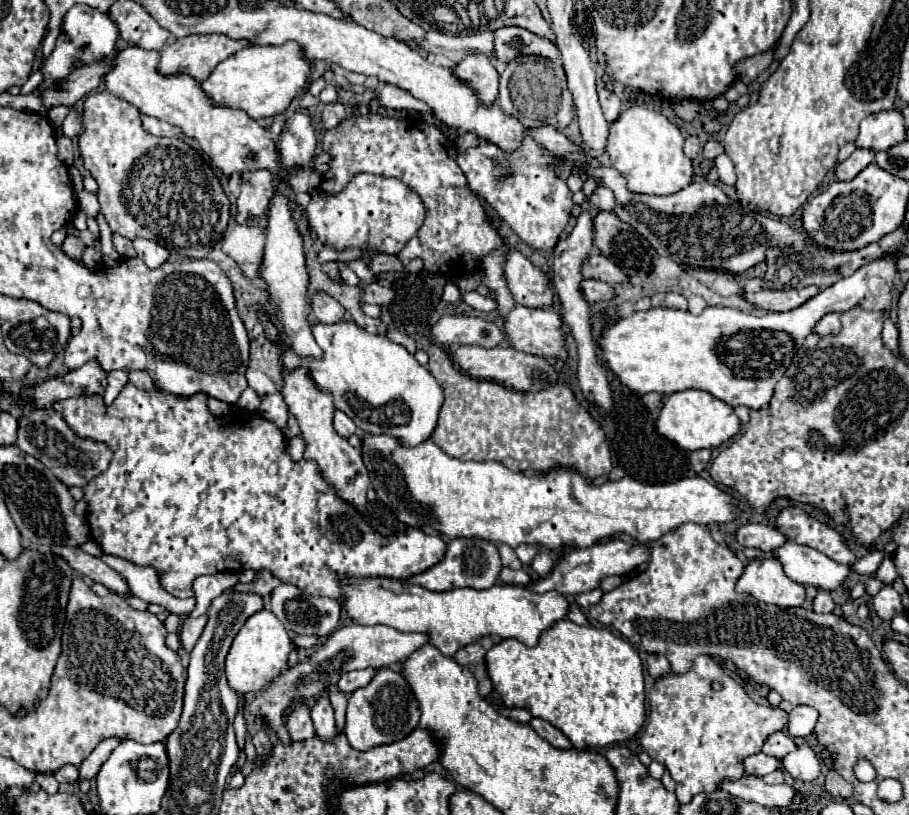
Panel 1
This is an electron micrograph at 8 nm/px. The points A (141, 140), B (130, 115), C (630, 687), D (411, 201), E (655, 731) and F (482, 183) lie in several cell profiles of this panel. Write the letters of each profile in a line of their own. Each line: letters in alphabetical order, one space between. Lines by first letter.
A B
C
D
E
F

